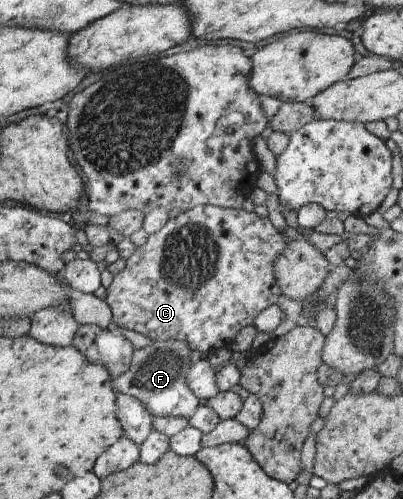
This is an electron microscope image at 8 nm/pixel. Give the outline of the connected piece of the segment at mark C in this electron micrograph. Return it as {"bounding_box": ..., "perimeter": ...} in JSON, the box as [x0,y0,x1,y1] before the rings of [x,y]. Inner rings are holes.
{"bounding_box":[104,204,286,353],"perimeter":[[[211,204],[193,206],[191,209],[179,212],[173,219],[168,219],[167,223],[155,233],[148,234],[145,243],[137,246],[133,254],[125,260],[125,266],[117,274],[112,275],[111,283],[106,288],[104,295],[105,303],[110,307],[112,321],[117,327],[131,329],[141,333],[152,340],[179,340],[193,351],[205,353],[210,350],[227,347],[231,343],[234,335],[246,325],[253,325],[253,318],[269,305],[275,304],[279,297],[280,289],[274,280],[272,263],[275,256],[281,253],[286,246],[285,236],[279,233],[272,221],[267,218],[260,218],[253,212],[247,212],[241,208],[220,208]]]}

